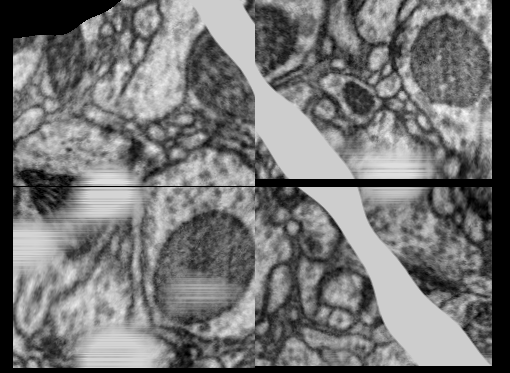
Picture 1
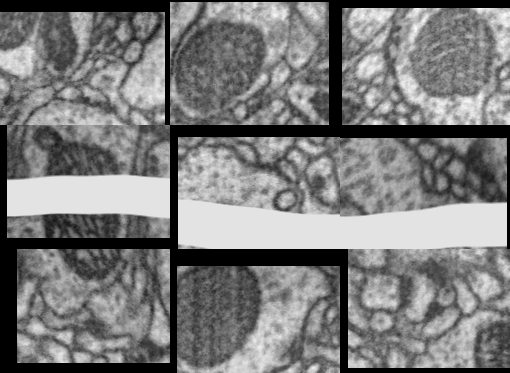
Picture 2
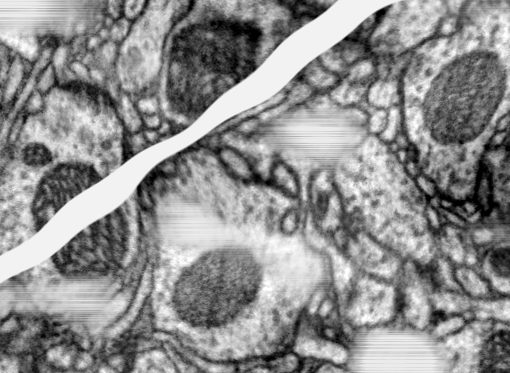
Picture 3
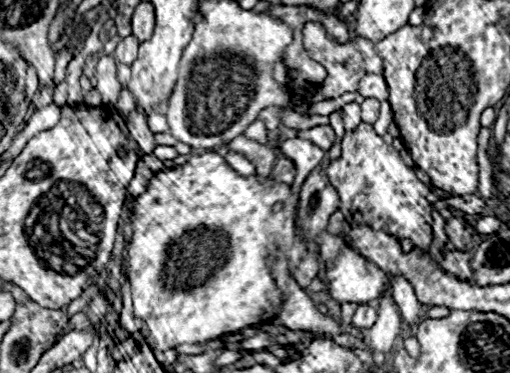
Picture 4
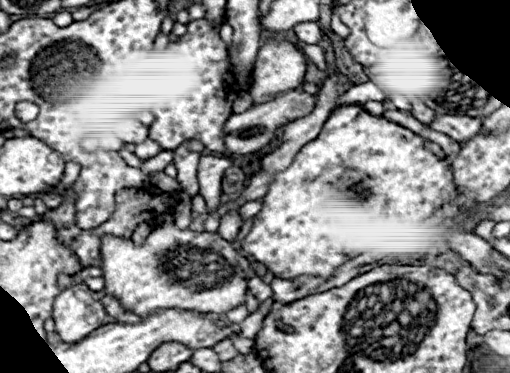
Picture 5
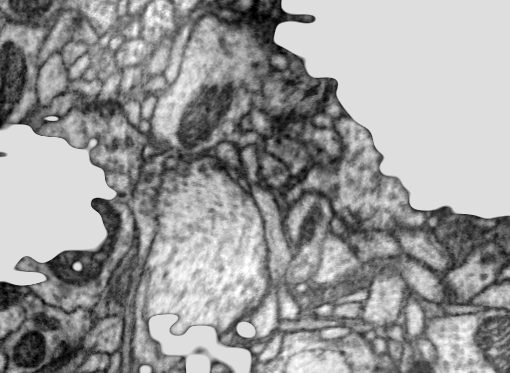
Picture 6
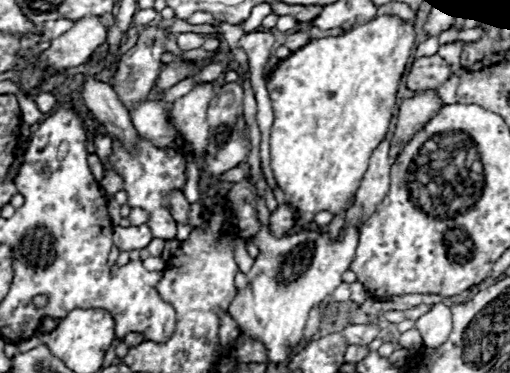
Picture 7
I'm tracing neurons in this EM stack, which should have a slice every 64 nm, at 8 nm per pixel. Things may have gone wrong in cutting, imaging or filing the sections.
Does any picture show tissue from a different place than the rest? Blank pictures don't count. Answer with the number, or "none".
none

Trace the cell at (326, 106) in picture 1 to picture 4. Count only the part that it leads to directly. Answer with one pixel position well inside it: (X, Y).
(323, 136)

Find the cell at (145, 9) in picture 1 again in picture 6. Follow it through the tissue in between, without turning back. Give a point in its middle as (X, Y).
(158, 18)

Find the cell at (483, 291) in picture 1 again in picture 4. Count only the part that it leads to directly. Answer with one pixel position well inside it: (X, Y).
(456, 262)

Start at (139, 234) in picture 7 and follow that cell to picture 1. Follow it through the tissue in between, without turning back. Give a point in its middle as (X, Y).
(387, 88)

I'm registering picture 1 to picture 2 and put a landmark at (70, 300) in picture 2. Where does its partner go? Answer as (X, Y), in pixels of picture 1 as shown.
(40, 318)

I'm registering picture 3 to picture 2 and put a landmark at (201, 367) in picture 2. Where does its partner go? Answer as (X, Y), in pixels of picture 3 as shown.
(197, 333)

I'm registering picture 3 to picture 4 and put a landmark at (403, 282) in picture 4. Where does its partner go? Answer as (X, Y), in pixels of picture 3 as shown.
(412, 297)

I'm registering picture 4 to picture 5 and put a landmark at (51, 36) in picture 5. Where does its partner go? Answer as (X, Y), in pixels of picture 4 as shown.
(477, 97)

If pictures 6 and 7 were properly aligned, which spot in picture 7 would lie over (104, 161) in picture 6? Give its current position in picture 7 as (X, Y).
(395, 248)

